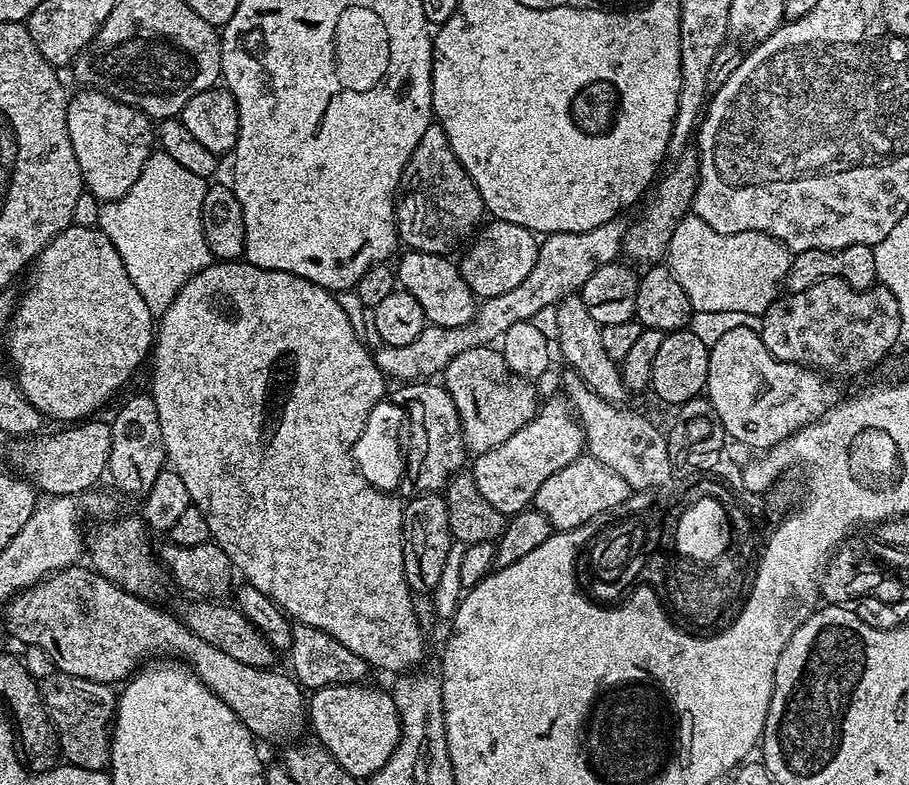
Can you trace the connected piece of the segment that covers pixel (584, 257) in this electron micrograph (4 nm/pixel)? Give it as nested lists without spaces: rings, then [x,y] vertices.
[[[617,218],[594,230],[545,235],[539,241],[534,268],[514,290],[485,299],[472,315],[472,320],[462,326],[428,324],[422,334],[418,334],[418,338],[414,338],[414,342],[409,342],[406,346],[385,344],[375,349],[376,365],[389,381],[424,382],[429,378],[439,377],[448,363],[458,358],[458,354],[495,345],[514,323],[523,320],[535,321],[537,314],[547,307],[559,304],[571,294],[579,293],[586,278],[590,278],[594,270],[613,263],[621,255],[628,226],[627,219]]]

